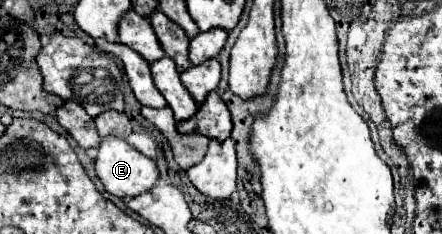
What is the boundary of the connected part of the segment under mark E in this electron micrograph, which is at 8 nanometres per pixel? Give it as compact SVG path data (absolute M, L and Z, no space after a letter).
M110 135L110 137L104 137L98 147L96 175L108 193L124 199L124 197L136 197L140 193L148 191L158 179L158 167L156 167L154 159L142 155L140 151L130 147L126 141Z

